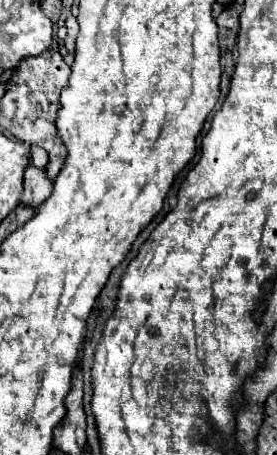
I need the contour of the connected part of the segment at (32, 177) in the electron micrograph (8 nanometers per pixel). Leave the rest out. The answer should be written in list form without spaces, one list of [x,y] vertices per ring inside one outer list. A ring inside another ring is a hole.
[[[29,165],[25,169],[25,183],[23,183],[23,195],[21,205],[25,207],[37,207],[51,195],[53,183],[47,179],[43,169],[37,169],[35,165]]]

